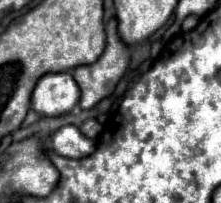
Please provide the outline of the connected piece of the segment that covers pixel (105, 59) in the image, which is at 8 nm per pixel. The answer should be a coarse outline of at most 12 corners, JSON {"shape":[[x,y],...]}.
{"shape":[[118,21],[106,25],[106,49],[92,65],[74,69],[80,107],[112,95],[130,65]]}

